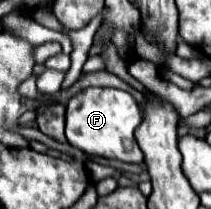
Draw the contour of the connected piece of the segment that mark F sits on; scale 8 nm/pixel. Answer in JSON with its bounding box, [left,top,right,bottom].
[67,87,143,163]

